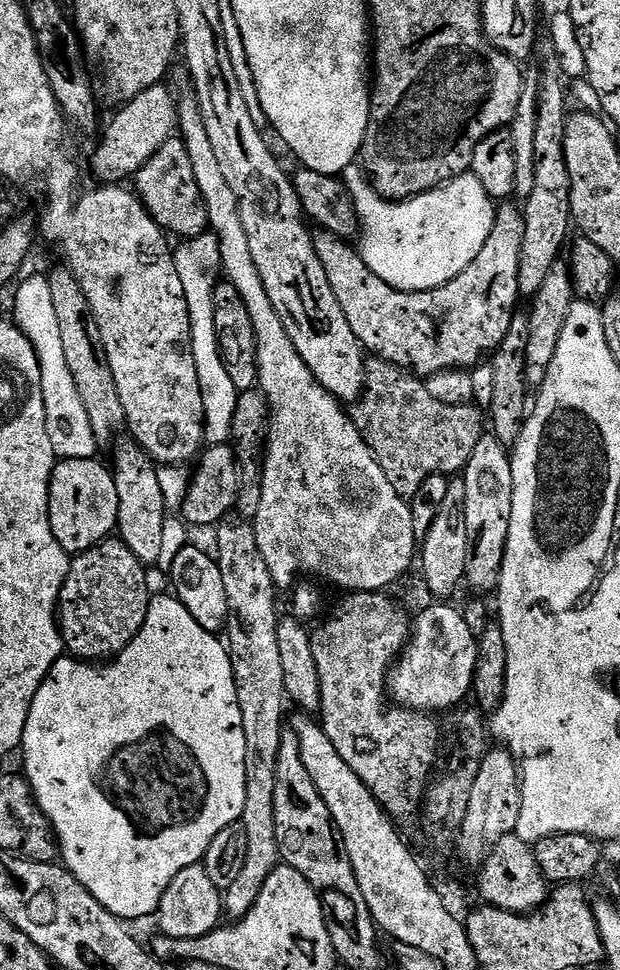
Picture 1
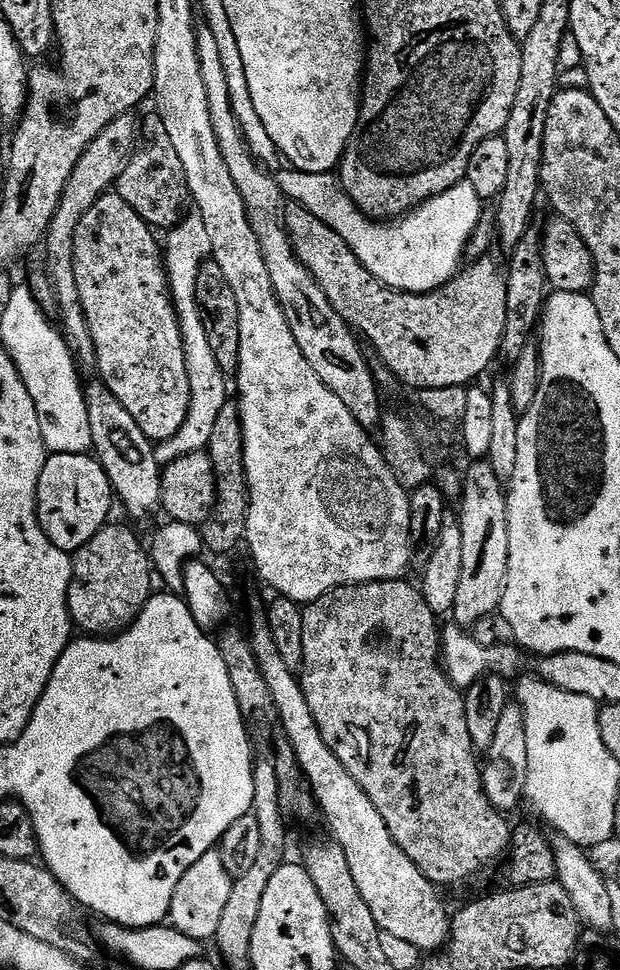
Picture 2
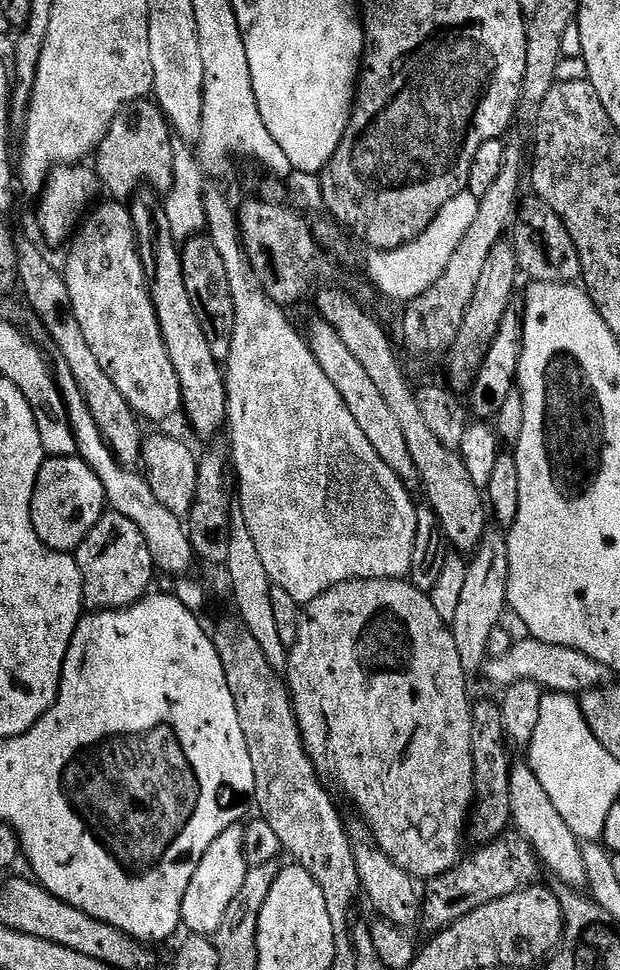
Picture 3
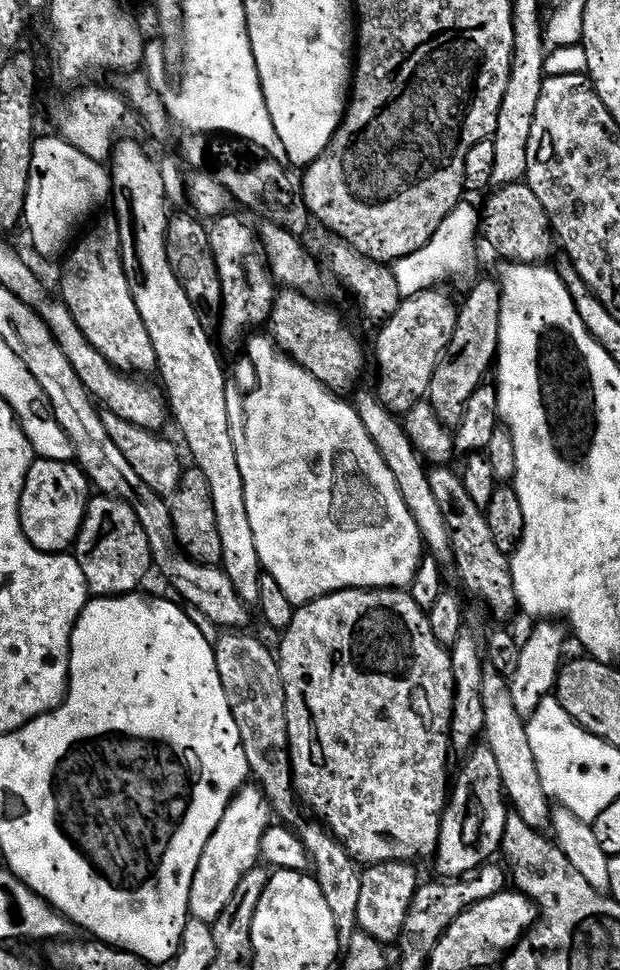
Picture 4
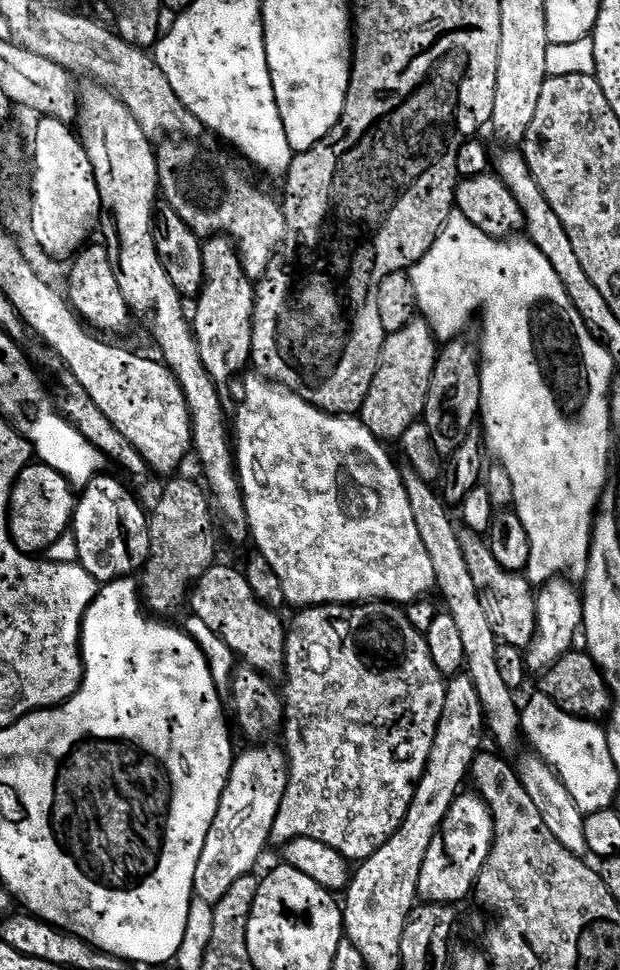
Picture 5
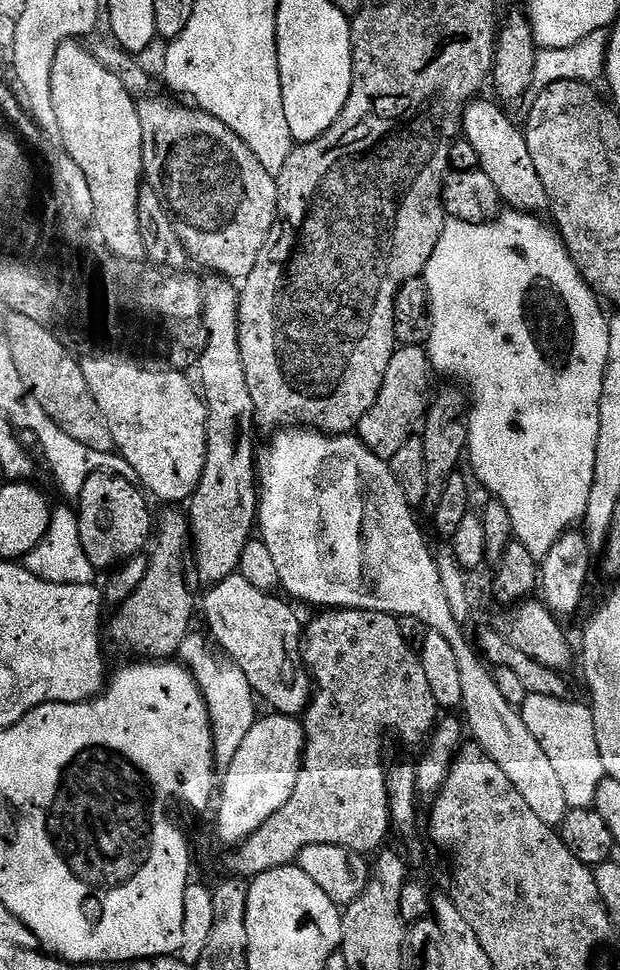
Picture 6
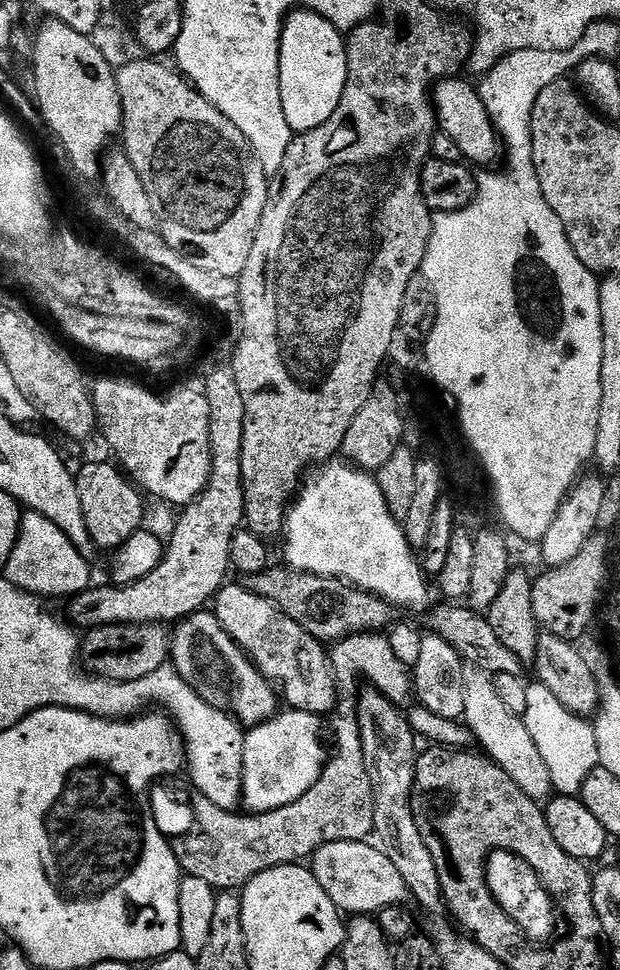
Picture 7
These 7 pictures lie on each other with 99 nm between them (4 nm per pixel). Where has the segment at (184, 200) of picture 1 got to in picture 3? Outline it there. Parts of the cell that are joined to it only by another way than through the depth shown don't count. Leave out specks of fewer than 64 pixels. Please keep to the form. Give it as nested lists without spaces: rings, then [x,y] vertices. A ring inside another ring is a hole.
[[[151,99],[135,100],[117,114],[112,123],[111,133],[104,138],[103,146],[94,153],[94,167],[105,193],[109,192],[111,199],[124,202],[136,195],[138,186],[147,186],[157,194],[167,194],[174,182],[174,146],[172,140],[174,132],[160,105]]]

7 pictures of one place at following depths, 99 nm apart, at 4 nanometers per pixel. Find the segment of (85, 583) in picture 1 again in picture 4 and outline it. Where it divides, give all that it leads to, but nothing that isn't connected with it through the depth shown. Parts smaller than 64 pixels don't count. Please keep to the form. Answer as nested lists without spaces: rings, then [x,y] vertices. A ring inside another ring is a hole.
[[[96,494],[89,499],[88,509],[80,527],[80,533],[74,545],[74,555],[78,566],[82,566],[82,574],[86,574],[89,593],[93,597],[126,596],[137,591],[136,588],[153,571],[150,542],[146,542],[146,530],[142,530],[142,522],[138,522],[138,514],[130,510],[130,506],[113,496]]]

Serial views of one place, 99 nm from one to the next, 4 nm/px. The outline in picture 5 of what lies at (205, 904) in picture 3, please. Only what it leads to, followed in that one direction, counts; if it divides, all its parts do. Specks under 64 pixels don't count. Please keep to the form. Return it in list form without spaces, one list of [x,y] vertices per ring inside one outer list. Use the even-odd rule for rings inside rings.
[[[248,746],[244,753],[237,755],[232,761],[230,778],[226,782],[226,790],[222,794],[222,802],[218,806],[218,814],[214,818],[214,826],[210,826],[210,834],[206,834],[206,846],[202,846],[202,858],[198,858],[198,870],[194,870],[194,886],[192,891],[195,899],[216,905],[225,897],[226,890],[238,882],[238,878],[249,875],[252,868],[260,860],[264,847],[269,847],[272,839],[274,818],[282,806],[282,798],[288,785],[288,757],[279,747]]]

